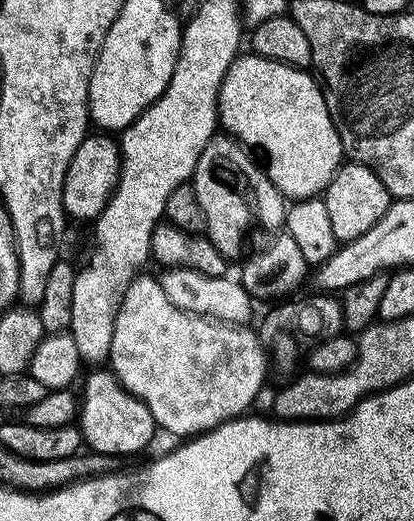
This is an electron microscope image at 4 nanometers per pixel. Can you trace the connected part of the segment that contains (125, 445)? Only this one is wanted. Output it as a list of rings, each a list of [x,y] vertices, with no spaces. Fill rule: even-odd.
[[[94,369],[86,379],[86,388],[80,391],[80,414],[76,420],[82,432],[83,444],[101,455],[134,455],[154,439],[156,424],[148,405],[127,391],[113,371]]]

